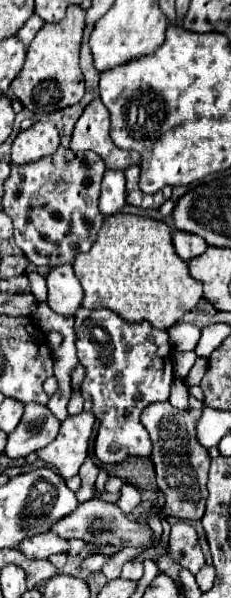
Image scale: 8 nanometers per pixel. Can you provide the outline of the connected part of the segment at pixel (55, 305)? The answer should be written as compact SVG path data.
M59 265L49 271L45 281L49 287L47 303L51 305L51 309L61 315L75 315L83 299L83 289L73 273L73 267Z

